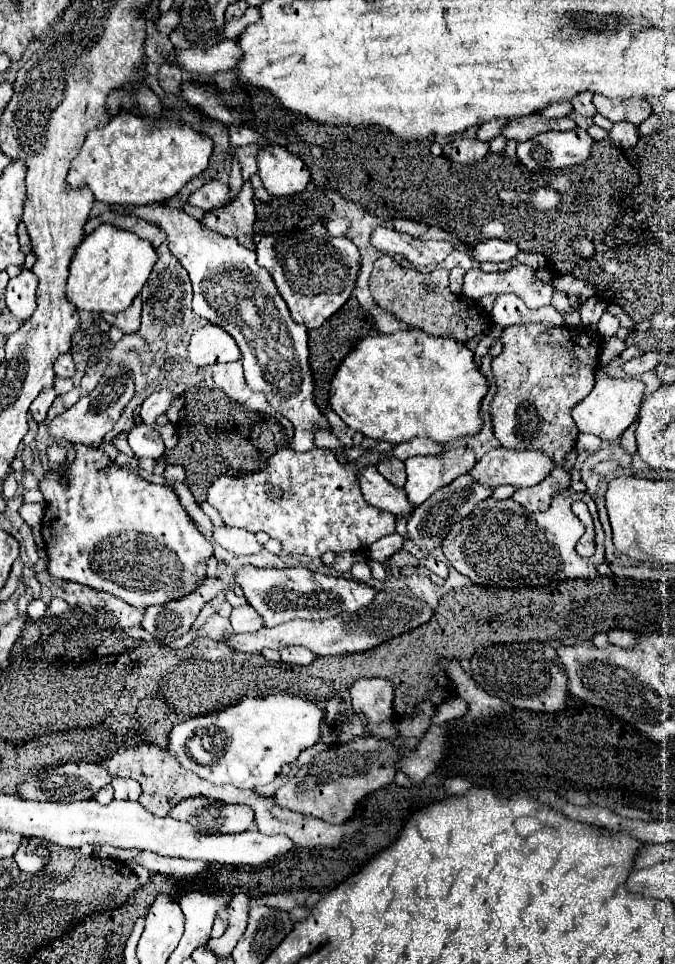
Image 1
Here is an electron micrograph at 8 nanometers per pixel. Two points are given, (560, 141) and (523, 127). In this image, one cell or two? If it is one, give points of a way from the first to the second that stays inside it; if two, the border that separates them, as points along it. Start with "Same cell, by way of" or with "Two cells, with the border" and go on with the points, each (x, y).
Two cells, with the border (518, 143), (525, 142), (526, 140), (531, 140), (532, 138), (538, 136), (538, 134), (548, 133), (551, 131), (569, 132), (577, 128)

